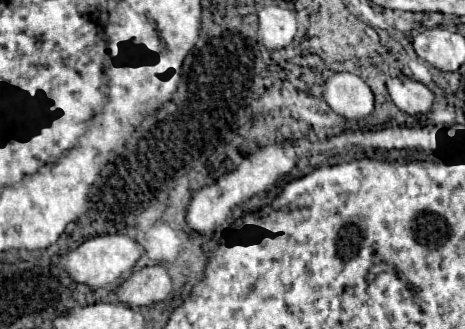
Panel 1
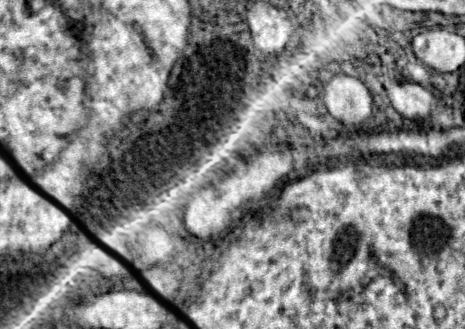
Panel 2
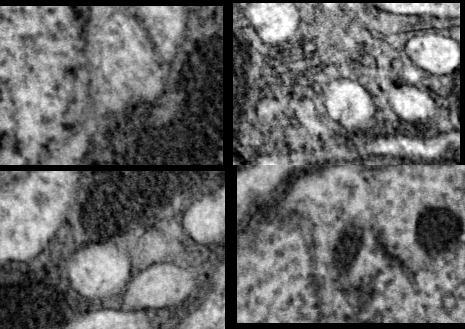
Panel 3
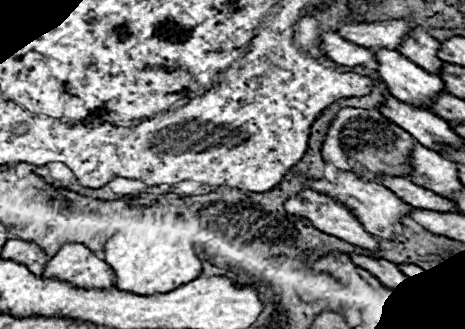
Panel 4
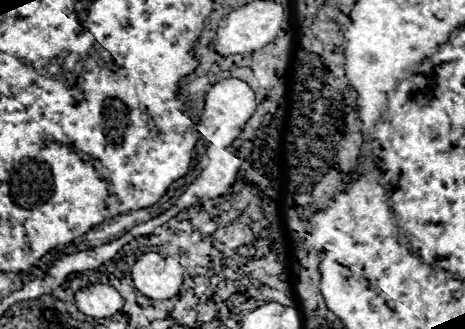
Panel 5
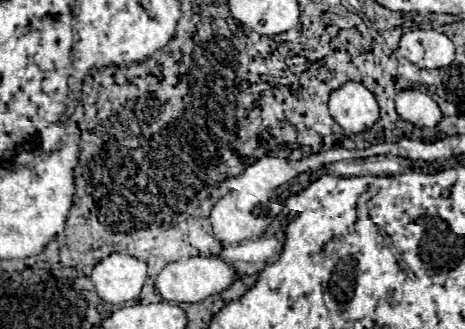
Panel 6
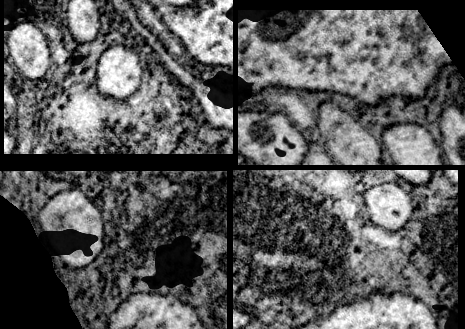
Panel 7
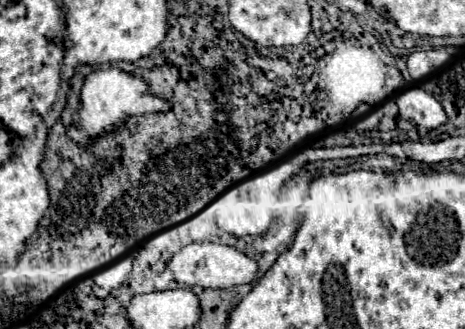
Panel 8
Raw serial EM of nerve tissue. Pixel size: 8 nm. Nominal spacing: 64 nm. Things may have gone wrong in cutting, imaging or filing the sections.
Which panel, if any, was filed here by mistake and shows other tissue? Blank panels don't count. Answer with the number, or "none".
4

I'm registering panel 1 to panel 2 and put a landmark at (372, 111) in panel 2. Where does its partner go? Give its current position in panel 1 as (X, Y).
(375, 109)

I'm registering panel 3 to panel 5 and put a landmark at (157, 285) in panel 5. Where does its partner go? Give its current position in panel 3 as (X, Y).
(355, 99)

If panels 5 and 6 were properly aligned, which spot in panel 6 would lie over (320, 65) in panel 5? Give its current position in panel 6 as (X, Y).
(101, 209)

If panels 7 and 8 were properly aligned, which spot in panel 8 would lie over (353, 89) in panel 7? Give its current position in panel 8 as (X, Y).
(241, 301)

